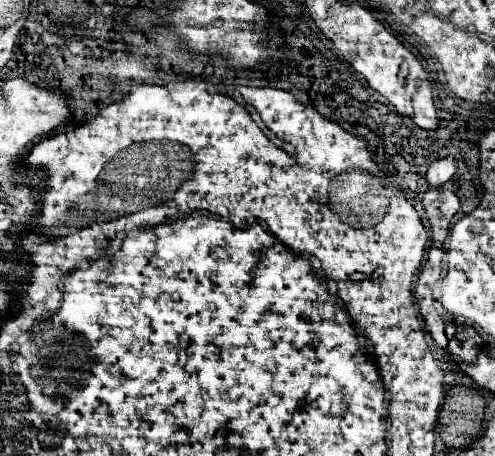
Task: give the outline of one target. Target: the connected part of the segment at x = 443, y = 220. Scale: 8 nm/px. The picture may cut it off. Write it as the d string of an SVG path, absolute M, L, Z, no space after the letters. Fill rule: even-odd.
M432 187L432 189L428 189L426 193L423 193L422 205L426 212L426 217L430 221L431 230L434 228L449 230L452 217L460 209L458 197L452 191L444 189L444 187L438 187L438 189Z

